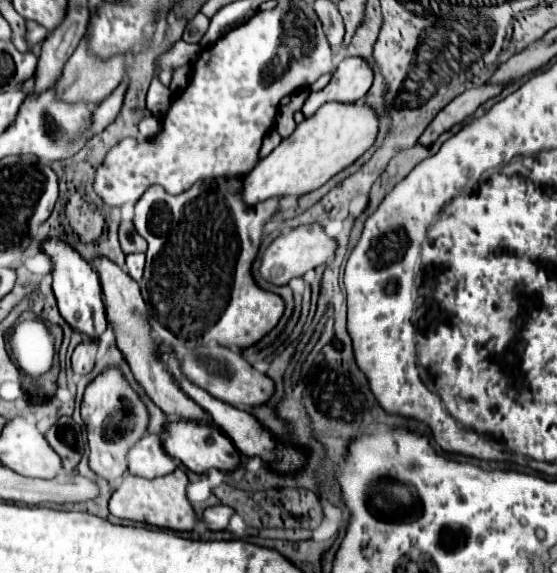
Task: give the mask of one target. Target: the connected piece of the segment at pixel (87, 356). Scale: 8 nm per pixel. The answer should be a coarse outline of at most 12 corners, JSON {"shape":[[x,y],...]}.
{"shape":[[82,341],[72,353],[72,371],[86,375],[94,367],[98,345]]}

